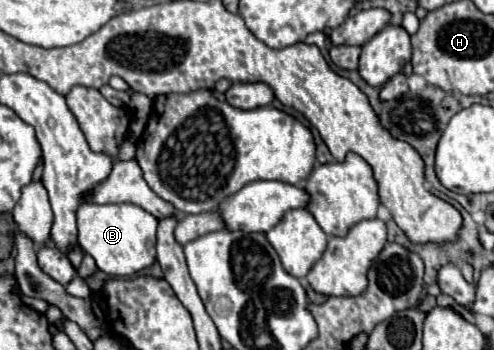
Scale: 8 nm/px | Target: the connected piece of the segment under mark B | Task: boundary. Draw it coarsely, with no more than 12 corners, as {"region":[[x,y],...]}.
{"region":[[133,203],[77,209],[79,247],[111,277],[157,259],[159,219]]}

